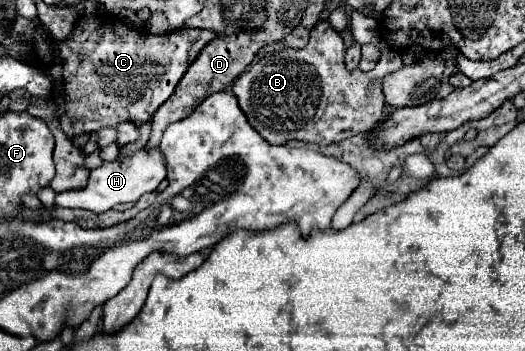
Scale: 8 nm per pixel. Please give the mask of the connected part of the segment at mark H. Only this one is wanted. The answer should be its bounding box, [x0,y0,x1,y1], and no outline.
[55,147,167,213]

